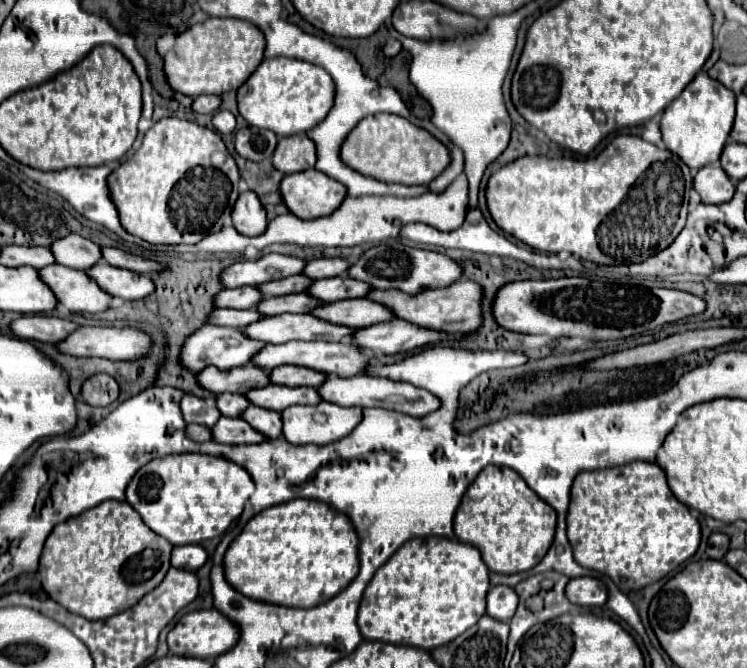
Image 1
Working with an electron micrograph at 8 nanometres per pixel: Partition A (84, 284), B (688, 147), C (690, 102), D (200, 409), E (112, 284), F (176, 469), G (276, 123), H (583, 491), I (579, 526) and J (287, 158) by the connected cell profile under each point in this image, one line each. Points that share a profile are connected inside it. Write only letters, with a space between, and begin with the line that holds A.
A
B C
D
E
F
G
H I
J

